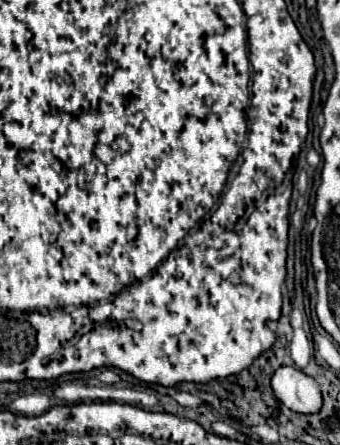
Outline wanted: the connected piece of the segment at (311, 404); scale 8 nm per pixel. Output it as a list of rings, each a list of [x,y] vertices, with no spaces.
[[[280,367],[272,375],[274,395],[294,413],[318,413],[322,409],[320,385],[296,367]]]

